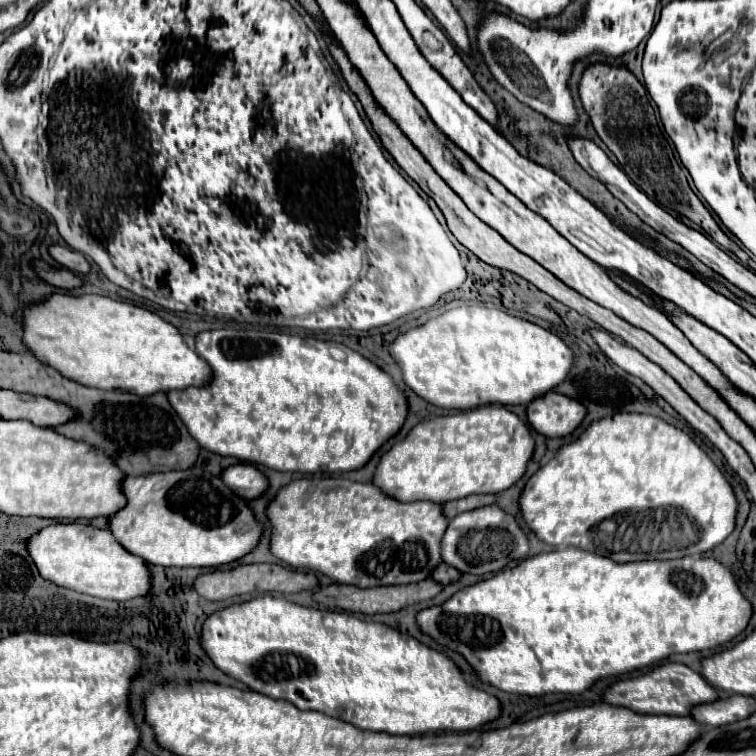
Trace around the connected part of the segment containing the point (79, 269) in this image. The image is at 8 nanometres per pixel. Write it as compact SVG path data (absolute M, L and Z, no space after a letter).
M53 244L53 246L49 246L49 254L53 256L55 262L59 262L61 266L65 266L71 272L77 272L77 274L87 274L89 272L89 262L85 260L85 256L67 248L67 246Z

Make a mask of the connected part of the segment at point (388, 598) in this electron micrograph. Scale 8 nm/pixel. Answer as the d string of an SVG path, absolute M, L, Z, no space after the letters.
M421 580L403 586L377 586L377 588L339 586L339 608L361 614L397 612L409 604L433 598L439 592L441 586L433 580Z

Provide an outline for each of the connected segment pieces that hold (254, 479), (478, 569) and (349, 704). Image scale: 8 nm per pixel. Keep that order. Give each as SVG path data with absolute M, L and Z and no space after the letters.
M233 464L221 472L221 480L239 498L253 500L267 488L267 478L251 464Z
M481 506L477 510L461 512L455 518L451 518L447 530L441 538L441 558L445 564L457 568L459 572L467 574L491 574L507 564L515 564L523 558L527 558L529 544L517 524L517 520L509 514L505 514L499 506Z
M261 596L261 598L253 598L249 602L239 602L239 604L231 604L227 608L221 608L217 612L213 612L199 634L199 646L203 648L203 652L209 656L209 660L227 676L243 682L245 686L249 686L251 690L265 694L269 698L277 698L277 700L287 700L291 704L295 704L299 710L315 710L315 712L323 712L329 714L337 720L349 722L353 726L357 726L359 730L365 732L387 732L387 734L425 734L425 732L437 732L437 730L473 730L493 718L499 716L499 702L497 698L489 696L483 690L477 690L473 686L469 686L463 678L461 672L451 664L451 660L445 654L439 654L431 648L427 648L425 644L417 642L415 638L401 634L389 626L377 624L377 622L365 622L359 620L347 612L331 612L331 610L317 610L317 608L305 608L299 604L293 604L285 598L273 598L273 596Z

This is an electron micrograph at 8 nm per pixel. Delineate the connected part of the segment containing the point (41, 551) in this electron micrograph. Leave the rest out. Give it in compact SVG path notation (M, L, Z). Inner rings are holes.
M81 522L49 524L33 534L25 542L25 548L41 578L61 588L107 600L129 600L137 594L145 594L149 588L149 570L145 562L129 554L109 530L99 530Z

